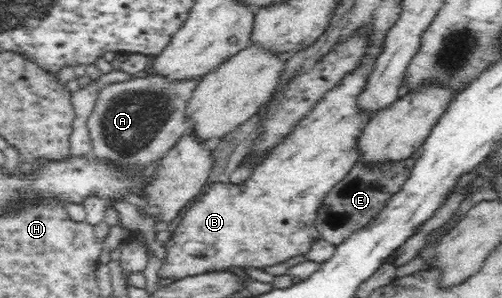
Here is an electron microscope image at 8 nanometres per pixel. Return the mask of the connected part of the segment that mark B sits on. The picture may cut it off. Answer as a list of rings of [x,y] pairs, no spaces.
[[[375,51],[365,60],[365,65],[330,91],[313,111],[300,121],[290,135],[287,135],[270,154],[256,165],[251,179],[240,185],[214,183],[206,194],[184,210],[180,223],[175,227],[170,241],[164,245],[166,256],[158,271],[159,279],[184,279],[204,273],[229,273],[232,269],[266,269],[285,262],[297,255],[305,255],[313,239],[319,237],[315,226],[317,212],[324,199],[340,184],[357,163],[359,153],[355,149],[357,137],[368,118],[358,110],[357,97],[362,93],[366,79],[376,61]]]

